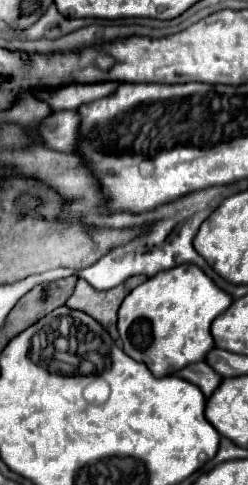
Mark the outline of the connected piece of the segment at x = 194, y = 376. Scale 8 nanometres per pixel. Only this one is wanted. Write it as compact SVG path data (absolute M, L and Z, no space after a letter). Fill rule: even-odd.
M194 362L194 364L186 366L186 368L182 368L180 372L174 372L174 376L196 384L206 398L208 398L208 396L218 388L218 384L222 382L222 376L216 374L206 362Z

